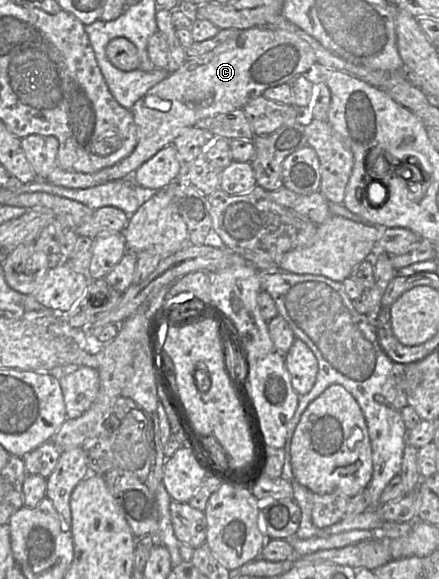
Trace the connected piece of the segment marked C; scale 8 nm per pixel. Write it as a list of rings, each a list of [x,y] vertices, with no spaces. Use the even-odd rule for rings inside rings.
[[[255,26],[244,29],[231,40],[217,46],[213,50],[198,57],[187,59],[175,72],[169,74],[161,82],[150,88],[138,99],[131,112],[138,129],[138,141],[133,152],[115,165],[95,173],[79,173],[68,168],[66,171],[56,168],[56,156],[59,141],[53,136],[45,137],[46,159],[49,164],[48,183],[72,189],[86,189],[107,182],[131,178],[133,173],[157,152],[173,141],[187,128],[196,126],[197,122],[218,114],[242,109],[249,101],[262,96],[268,89],[284,83],[291,83],[296,77],[305,74],[315,65],[316,58],[310,45],[296,32],[273,27]]]

